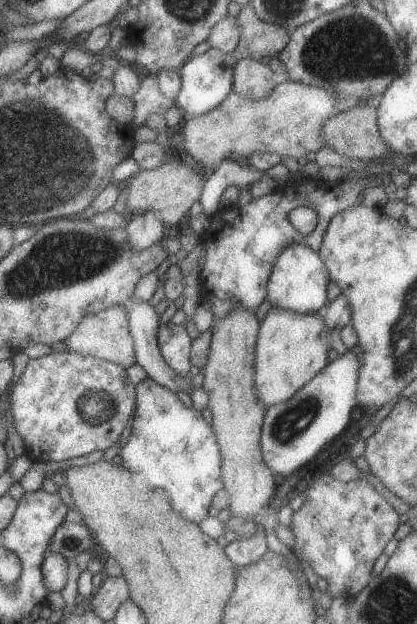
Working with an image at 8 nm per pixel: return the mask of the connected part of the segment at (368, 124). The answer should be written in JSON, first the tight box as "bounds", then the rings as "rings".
{"bounds":[321,105,389,161],"rings":[[[357,105],[329,117],[327,121],[321,125],[321,139],[323,139],[323,145],[331,147],[335,153],[343,155],[349,159],[355,159],[357,161],[367,160],[379,160],[384,155],[389,153],[387,145],[381,143],[381,137],[377,133],[377,111],[373,107],[367,107],[365,105]]]}

